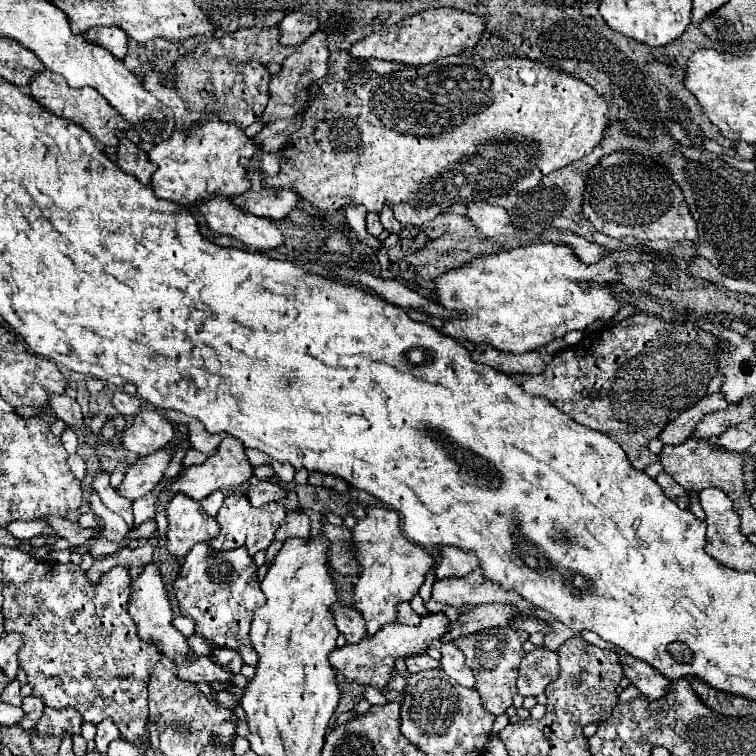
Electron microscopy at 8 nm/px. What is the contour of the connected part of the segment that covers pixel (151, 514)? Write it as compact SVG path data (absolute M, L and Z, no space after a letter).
M159 488L151 490L147 496L143 496L141 500L133 502L133 516L135 516L135 524L131 530L137 530L143 522L153 520L157 516L157 502L159 502Z

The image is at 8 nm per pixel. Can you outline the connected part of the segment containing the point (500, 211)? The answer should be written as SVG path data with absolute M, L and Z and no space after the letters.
M473 202L467 206L465 216L485 236L511 234L511 220L509 220L505 208L501 208L501 206L491 206L487 202Z

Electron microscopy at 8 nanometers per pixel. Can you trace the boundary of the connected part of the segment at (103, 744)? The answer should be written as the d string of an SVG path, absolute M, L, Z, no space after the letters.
M105 718L103 722L99 722L99 724L97 724L95 748L97 748L99 752L107 752L107 746L109 746L109 742L111 742L111 740L117 740L117 738L121 738L121 732L119 732L119 728L117 728L115 724L111 724L111 722L113 722L113 720Z

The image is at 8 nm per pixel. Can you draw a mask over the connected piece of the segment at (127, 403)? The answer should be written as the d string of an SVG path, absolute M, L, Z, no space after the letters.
M115 392L113 406L123 416L135 416L141 410L141 400L137 396L131 396L131 394L125 394L125 392Z

